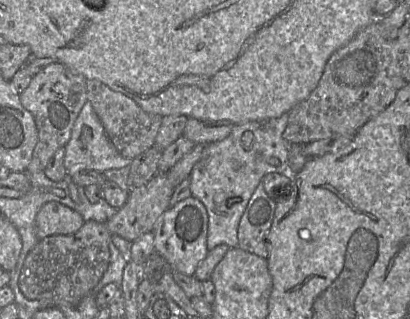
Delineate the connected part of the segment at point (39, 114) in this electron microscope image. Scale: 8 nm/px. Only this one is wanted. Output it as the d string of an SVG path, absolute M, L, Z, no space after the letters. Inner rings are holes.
M53 62L35 74L28 87L20 93L20 101L33 115L38 130L38 141L26 174L44 172L55 152L68 143L75 120L88 101L86 80L65 65Z

